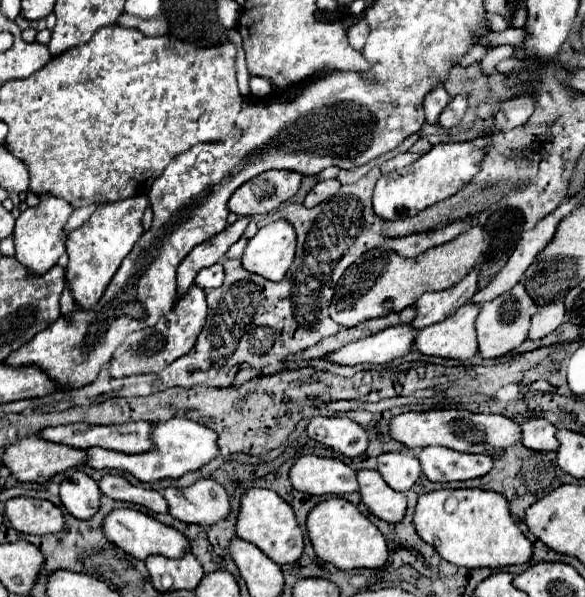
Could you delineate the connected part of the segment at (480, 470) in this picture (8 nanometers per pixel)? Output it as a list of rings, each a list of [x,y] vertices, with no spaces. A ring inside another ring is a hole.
[[[423,447],[417,455],[421,471],[429,481],[465,481],[483,477],[491,471],[493,459],[489,455],[461,453],[447,447]]]

